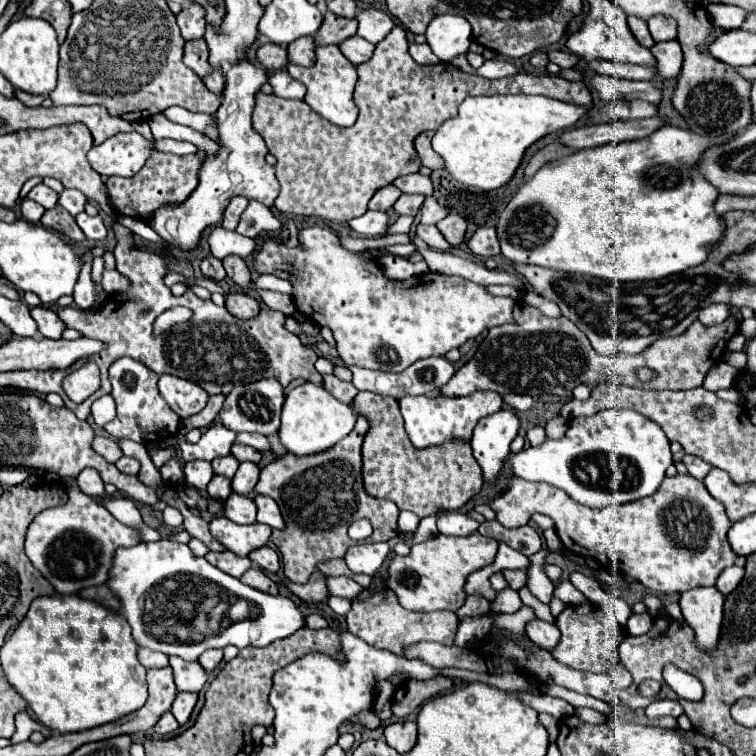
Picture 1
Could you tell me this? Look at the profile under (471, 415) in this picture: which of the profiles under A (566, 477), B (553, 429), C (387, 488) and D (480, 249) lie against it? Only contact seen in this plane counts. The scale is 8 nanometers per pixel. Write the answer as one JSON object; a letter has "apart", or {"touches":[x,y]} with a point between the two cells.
{"A":"apart","B":"apart","C":{"touches":[410,439]},"D":"apart"}

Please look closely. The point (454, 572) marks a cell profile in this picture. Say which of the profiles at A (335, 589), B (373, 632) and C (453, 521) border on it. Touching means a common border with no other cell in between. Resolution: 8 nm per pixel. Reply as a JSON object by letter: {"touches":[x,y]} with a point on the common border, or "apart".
{"A":"apart","B":{"touches":[413,610]},"C":{"touches":[458,535]}}

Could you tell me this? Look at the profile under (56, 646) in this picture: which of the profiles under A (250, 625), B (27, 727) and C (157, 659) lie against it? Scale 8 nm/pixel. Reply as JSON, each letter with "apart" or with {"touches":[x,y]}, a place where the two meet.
{"A":{"touches":[130,628]},"B":{"touches":[44,725]},"C":{"touches":[138,660]}}

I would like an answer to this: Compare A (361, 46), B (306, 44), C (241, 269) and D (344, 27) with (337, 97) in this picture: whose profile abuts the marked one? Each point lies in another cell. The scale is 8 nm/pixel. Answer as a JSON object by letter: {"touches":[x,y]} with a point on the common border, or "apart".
{"A":{"touches":[346,56]},"B":{"touches":[306,66]},"C":"apart","D":{"touches":[329,44]}}

